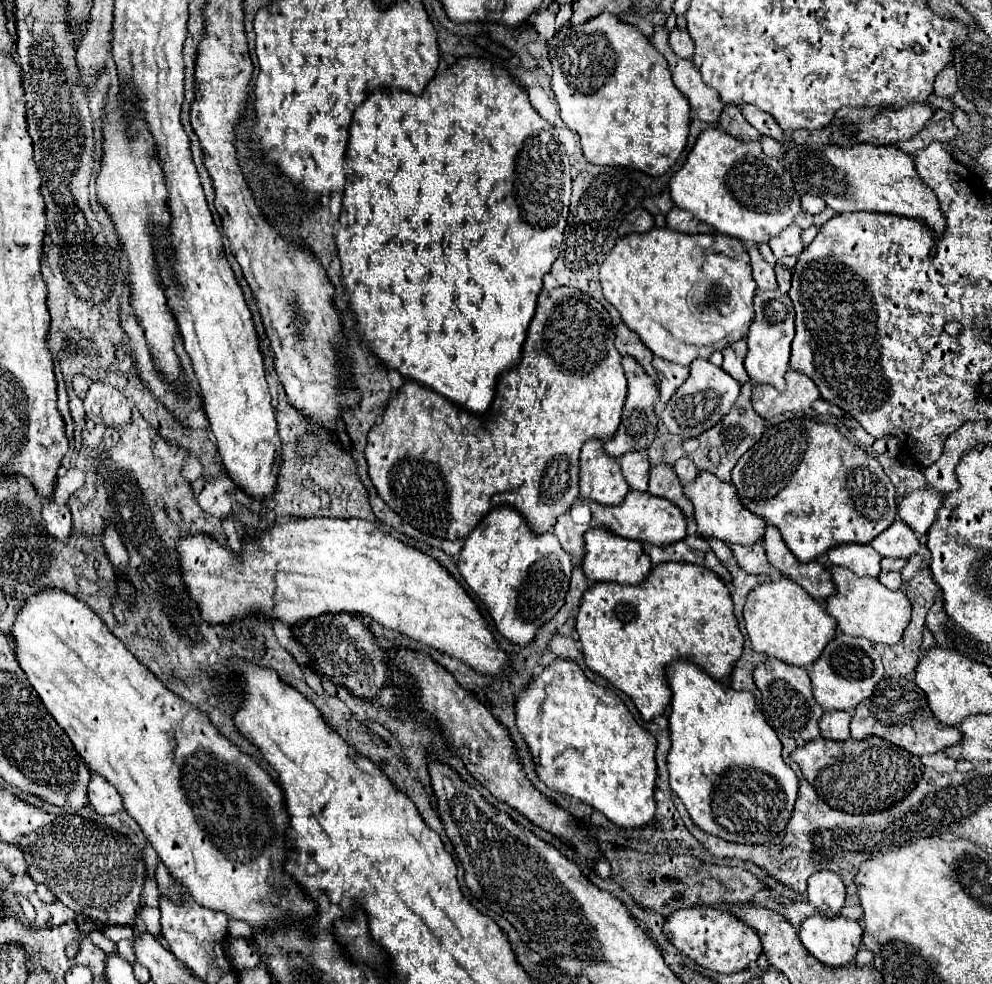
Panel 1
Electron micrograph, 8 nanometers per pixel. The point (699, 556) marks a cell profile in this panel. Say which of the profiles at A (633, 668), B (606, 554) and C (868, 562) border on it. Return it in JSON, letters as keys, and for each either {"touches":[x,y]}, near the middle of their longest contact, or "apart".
{"A":{"touches":[695,564]},"B":{"touches":[646,554]},"C":"apart"}

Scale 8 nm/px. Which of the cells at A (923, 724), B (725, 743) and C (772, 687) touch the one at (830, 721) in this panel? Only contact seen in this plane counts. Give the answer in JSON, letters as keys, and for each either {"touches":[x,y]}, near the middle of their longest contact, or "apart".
{"A":{"touches":[850,724]},"B":"apart","C":{"touches":[818,723]}}

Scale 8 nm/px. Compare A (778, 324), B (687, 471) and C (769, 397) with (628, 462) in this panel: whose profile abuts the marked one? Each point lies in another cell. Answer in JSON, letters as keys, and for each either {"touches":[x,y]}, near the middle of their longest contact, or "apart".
{"A":"apart","B":"apart","C":"apart"}

